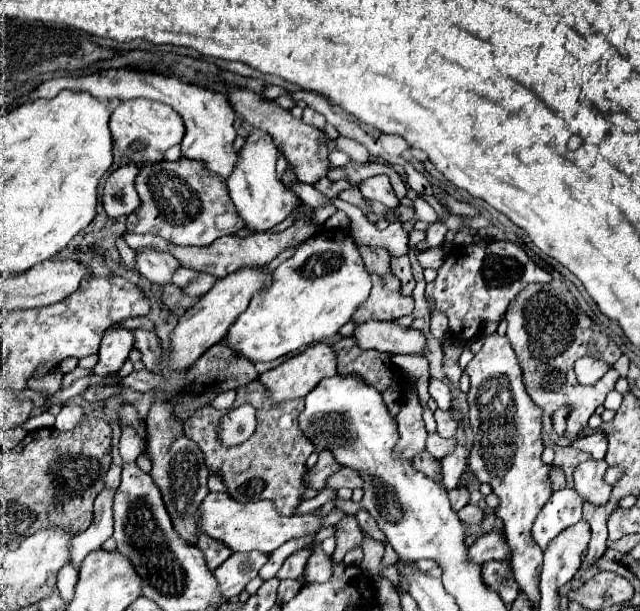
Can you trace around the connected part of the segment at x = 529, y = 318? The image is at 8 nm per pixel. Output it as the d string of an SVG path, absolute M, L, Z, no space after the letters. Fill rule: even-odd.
M557 279L549 283L531 283L529 287L525 287L517 295L517 299L513 299L513 303L509 305L505 321L507 321L507 337L513 339L513 351L517 353L523 371L525 391L545 411L543 429L551 435L551 439L557 445L569 445L575 437L579 437L579 431L587 425L587 419L595 413L599 405L603 405L607 393L613 391L619 379L619 373L613 371L611 367L611 371L607 371L595 385L585 387L577 381L573 363L585 355L603 359L607 363L615 363L621 357L621 349L581 311L575 297L569 293L567 285ZM559 407L571 409L567 415L567 425L569 427L575 425L575 431L565 431L565 435L561 437L553 431L553 419L551 419L551 415Z

